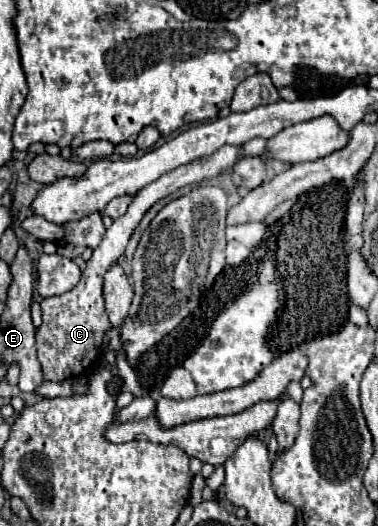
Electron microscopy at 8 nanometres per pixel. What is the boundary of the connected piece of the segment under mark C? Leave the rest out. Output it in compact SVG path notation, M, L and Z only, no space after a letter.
M225 144L215 154L211 154L209 158L205 156L205 158L197 158L189 164L183 164L183 166L159 176L149 186L145 186L135 196L135 200L131 202L127 212L123 216L119 216L111 224L111 228L107 228L101 244L93 250L93 258L87 262L87 268L83 270L79 284L61 296L51 296L51 298L45 298L41 302L43 324L37 330L37 336L35 336L37 344L35 346L37 346L37 358L39 358L45 380L63 382L63 380L73 378L73 376L89 374L101 362L101 356L105 354L103 336L111 326L107 312L105 312L105 302L103 302L103 270L107 270L107 266L111 266L111 262L117 262L117 258L125 252L129 236L135 230L135 226L141 222L143 214L163 196L169 196L183 186L191 186L191 184L197 184L201 180L215 178L217 174L229 170L235 164L237 156L241 156L241 152L243 152L241 146Z

